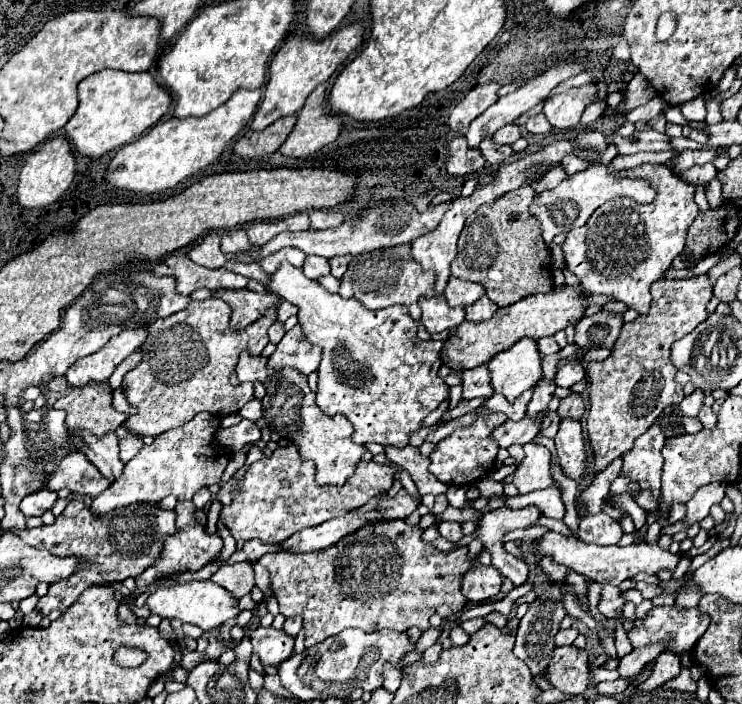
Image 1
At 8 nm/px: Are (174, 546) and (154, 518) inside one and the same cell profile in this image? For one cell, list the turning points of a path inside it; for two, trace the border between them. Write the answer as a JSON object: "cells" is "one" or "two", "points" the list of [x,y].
{"cells":"two","points":[[136,578],[152,564],[155,564],[156,560],[160,559],[164,540],[167,540],[168,536],[174,535],[178,531],[174,510]]}

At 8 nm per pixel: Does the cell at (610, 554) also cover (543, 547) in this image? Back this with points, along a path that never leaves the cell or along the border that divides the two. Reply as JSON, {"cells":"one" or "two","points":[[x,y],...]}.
{"cells":"one","points":[[577,555]]}

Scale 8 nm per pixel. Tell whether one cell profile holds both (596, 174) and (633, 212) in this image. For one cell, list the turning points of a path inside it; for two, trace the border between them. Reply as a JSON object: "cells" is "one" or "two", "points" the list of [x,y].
{"cells":"two","points":[[594,212],[605,203],[616,198],[628,197],[634,199],[634,202],[649,204],[653,202],[656,196]]}

